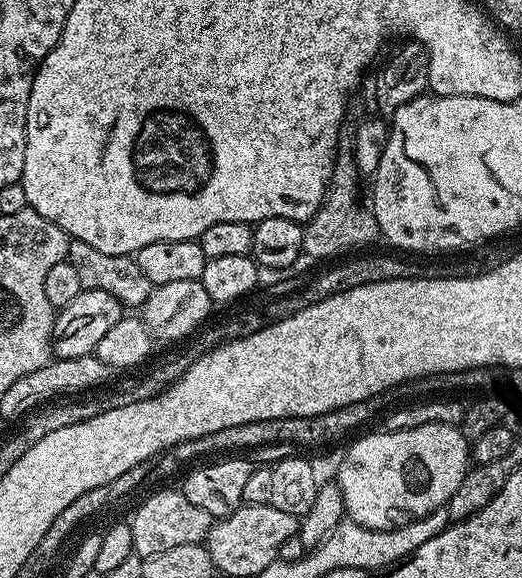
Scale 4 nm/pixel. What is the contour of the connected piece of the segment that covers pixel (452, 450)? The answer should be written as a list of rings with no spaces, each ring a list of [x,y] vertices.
[[[424,423],[420,427],[412,427],[404,431],[392,431],[387,433],[379,431],[379,433],[370,433],[367,437],[362,437],[359,441],[354,441],[350,445],[350,450],[342,457],[342,466],[338,469],[338,478],[336,484],[342,493],[342,508],[345,516],[351,521],[355,521],[358,525],[363,525],[366,529],[388,529],[391,528],[392,521],[390,517],[394,517],[397,513],[407,513],[405,516],[410,519],[426,517],[432,511],[449,506],[452,495],[456,495],[456,487],[460,487],[460,483],[464,483],[464,475],[466,470],[472,465],[472,445],[466,441],[462,434],[461,428],[448,423]]]

